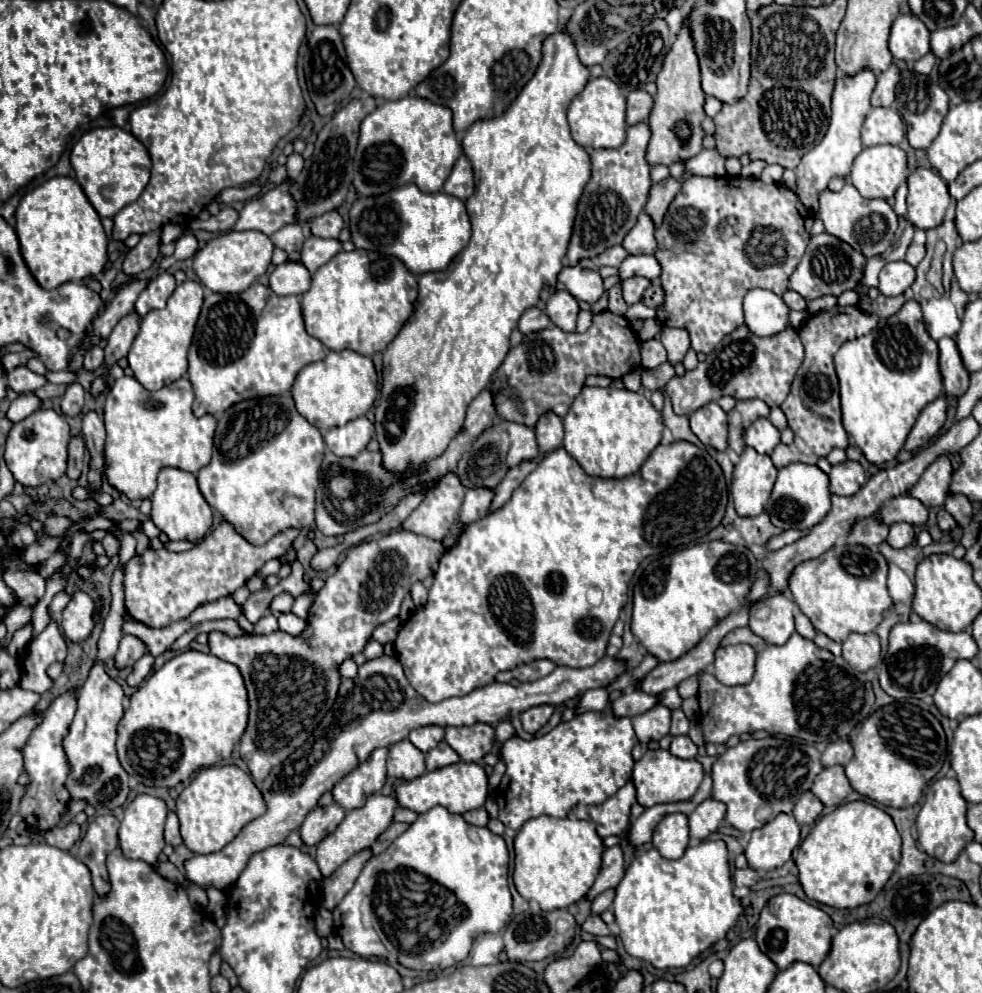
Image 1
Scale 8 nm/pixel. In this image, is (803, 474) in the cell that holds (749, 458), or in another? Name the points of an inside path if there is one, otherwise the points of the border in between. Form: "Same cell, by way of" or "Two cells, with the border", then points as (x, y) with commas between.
Two cells, with the border (765, 512), (765, 506), (768, 504), (768, 501), (770, 500), (771, 492), (774, 483), (777, 479), (777, 470)

